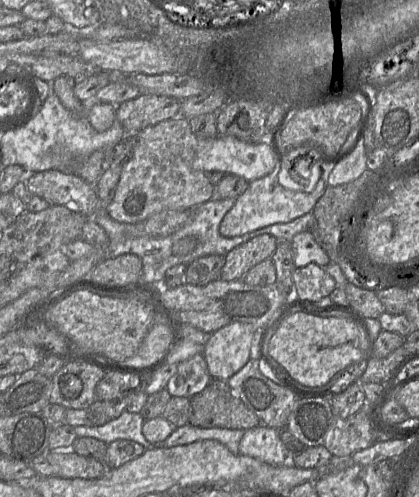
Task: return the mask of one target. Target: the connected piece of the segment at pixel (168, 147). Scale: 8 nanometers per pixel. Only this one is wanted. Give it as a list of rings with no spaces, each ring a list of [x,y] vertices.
[[[176,116],[174,118],[167,119],[155,125],[149,126],[136,135],[127,136],[136,136],[136,148],[134,150],[132,158],[122,165],[122,172],[119,179],[119,183],[116,188],[115,196],[112,202],[107,207],[107,213],[110,218],[120,223],[136,224],[144,221],[145,219],[157,212],[163,210],[191,210],[192,208],[195,208],[198,205],[208,202],[215,197],[215,186],[213,186],[206,178],[205,172],[197,171],[192,168],[192,162],[197,154],[199,139],[192,132],[189,124],[189,119],[183,116]]]

